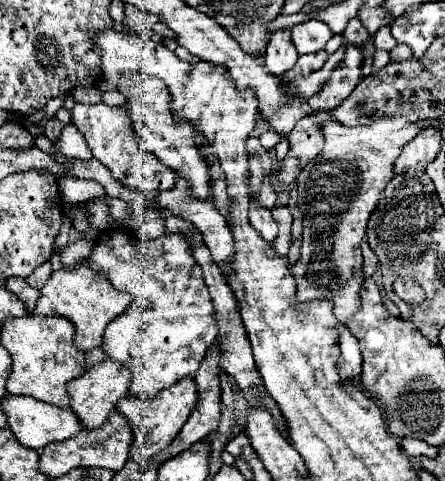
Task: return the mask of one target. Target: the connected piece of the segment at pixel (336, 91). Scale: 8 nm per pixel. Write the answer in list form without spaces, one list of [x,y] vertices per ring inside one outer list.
[[[345,44],[345,46],[347,46],[345,60],[333,70],[329,82],[325,82],[321,92],[307,100],[307,104],[313,110],[331,110],[331,108],[335,108],[339,102],[343,102],[353,92],[353,88],[361,80],[363,54],[353,44]]]

